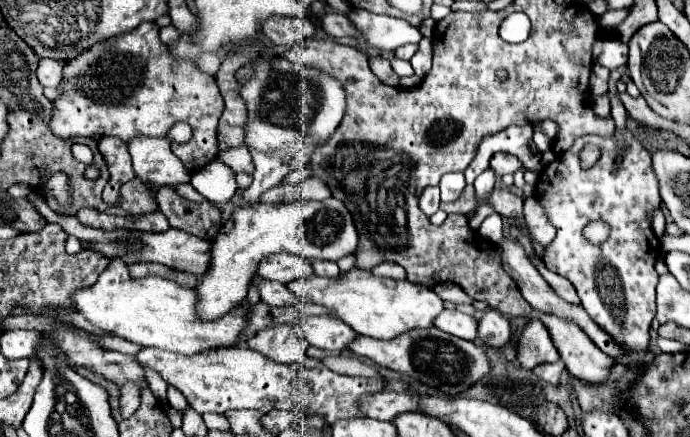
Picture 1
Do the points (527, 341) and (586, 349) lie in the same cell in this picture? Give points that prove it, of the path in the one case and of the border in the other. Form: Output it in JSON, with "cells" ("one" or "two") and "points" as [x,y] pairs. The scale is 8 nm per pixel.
{"cells":"two","points":[[535,315],[538,317],[538,320],[542,321],[542,324],[546,326],[546,330],[550,333],[550,338],[559,354],[559,361]]}

